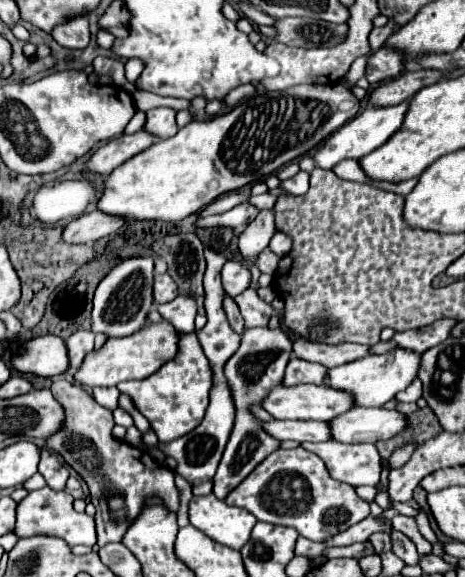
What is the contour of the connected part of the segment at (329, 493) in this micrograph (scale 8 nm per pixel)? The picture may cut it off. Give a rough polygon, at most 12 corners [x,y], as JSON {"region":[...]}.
{"region":[[302,447],[224,501],[318,543],[370,515]]}

